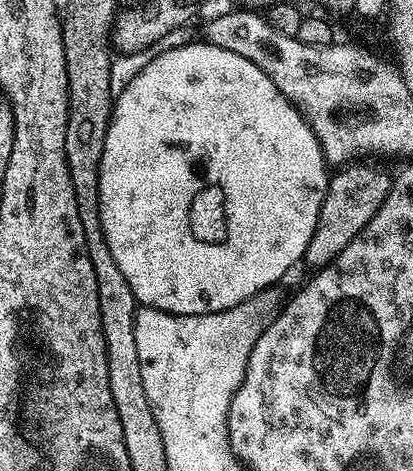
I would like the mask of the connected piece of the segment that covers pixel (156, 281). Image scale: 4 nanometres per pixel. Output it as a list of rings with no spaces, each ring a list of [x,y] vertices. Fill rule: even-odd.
[[[179,45],[145,62],[114,98],[99,168],[101,227],[105,231],[105,243],[109,243],[109,251],[113,251],[113,259],[117,259],[117,267],[121,267],[121,275],[125,275],[129,287],[133,287],[133,295],[140,306],[173,315],[216,313],[237,307],[237,303],[257,295],[262,289],[278,286],[278,281],[298,261],[306,258],[309,239],[313,239],[321,215],[328,180],[329,162],[323,156],[311,124],[276,87],[273,79],[257,67],[257,63],[249,63],[249,59],[241,59],[241,55],[233,55],[233,51],[225,51],[216,45]]]

